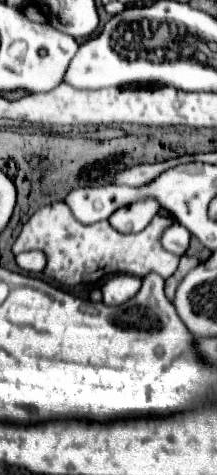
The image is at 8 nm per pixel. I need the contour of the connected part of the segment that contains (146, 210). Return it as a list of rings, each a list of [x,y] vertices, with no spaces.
[[[144,198],[130,206],[122,206],[114,212],[114,216],[108,218],[108,222],[114,226],[114,230],[128,234],[128,232],[140,232],[144,230],[150,220],[160,212],[160,204],[156,198]]]

